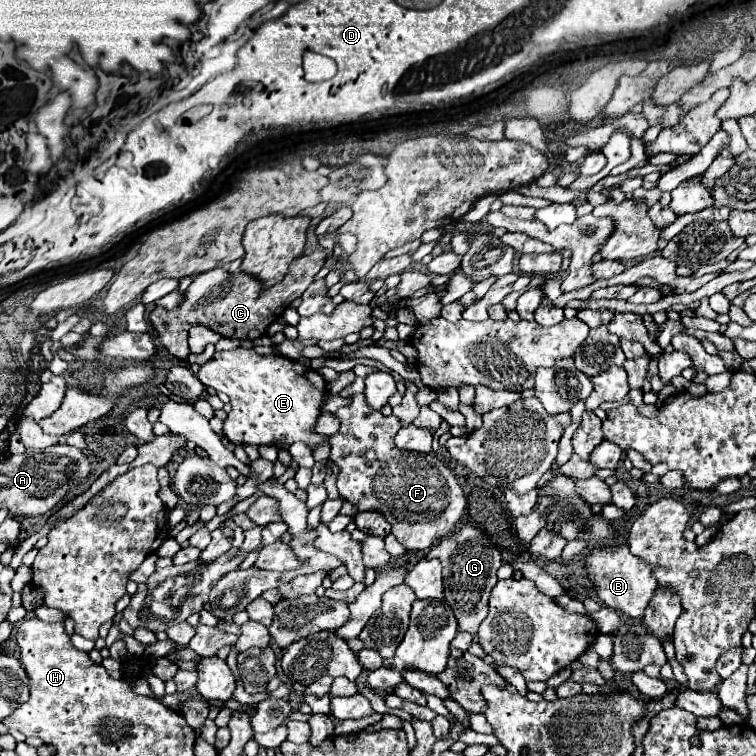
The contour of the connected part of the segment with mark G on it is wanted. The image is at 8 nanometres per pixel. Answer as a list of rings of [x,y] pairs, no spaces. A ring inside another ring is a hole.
[[[468,523],[462,525],[458,531],[454,531],[452,535],[438,541],[428,551],[426,559],[440,559],[444,575],[444,599],[454,611],[458,631],[466,631],[474,635],[474,641],[478,641],[478,627],[488,615],[488,597],[498,581],[496,571],[502,565],[500,551],[492,545],[492,541],[484,535],[480,527]]]

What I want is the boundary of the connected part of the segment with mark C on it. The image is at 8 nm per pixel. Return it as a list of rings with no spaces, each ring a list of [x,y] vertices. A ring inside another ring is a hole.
[[[314,251],[296,257],[290,263],[288,275],[272,287],[264,287],[254,275],[248,275],[242,269],[232,273],[224,267],[216,267],[208,273],[194,277],[192,285],[184,291],[184,301],[176,309],[168,311],[164,307],[154,307],[148,315],[150,325],[156,331],[161,345],[179,360],[186,359],[191,353],[188,345],[188,329],[194,325],[204,325],[210,331],[228,339],[258,339],[266,333],[270,323],[282,317],[284,309],[294,299],[302,297],[306,287],[314,281],[316,273],[324,267],[326,257],[328,257],[326,251]]]

